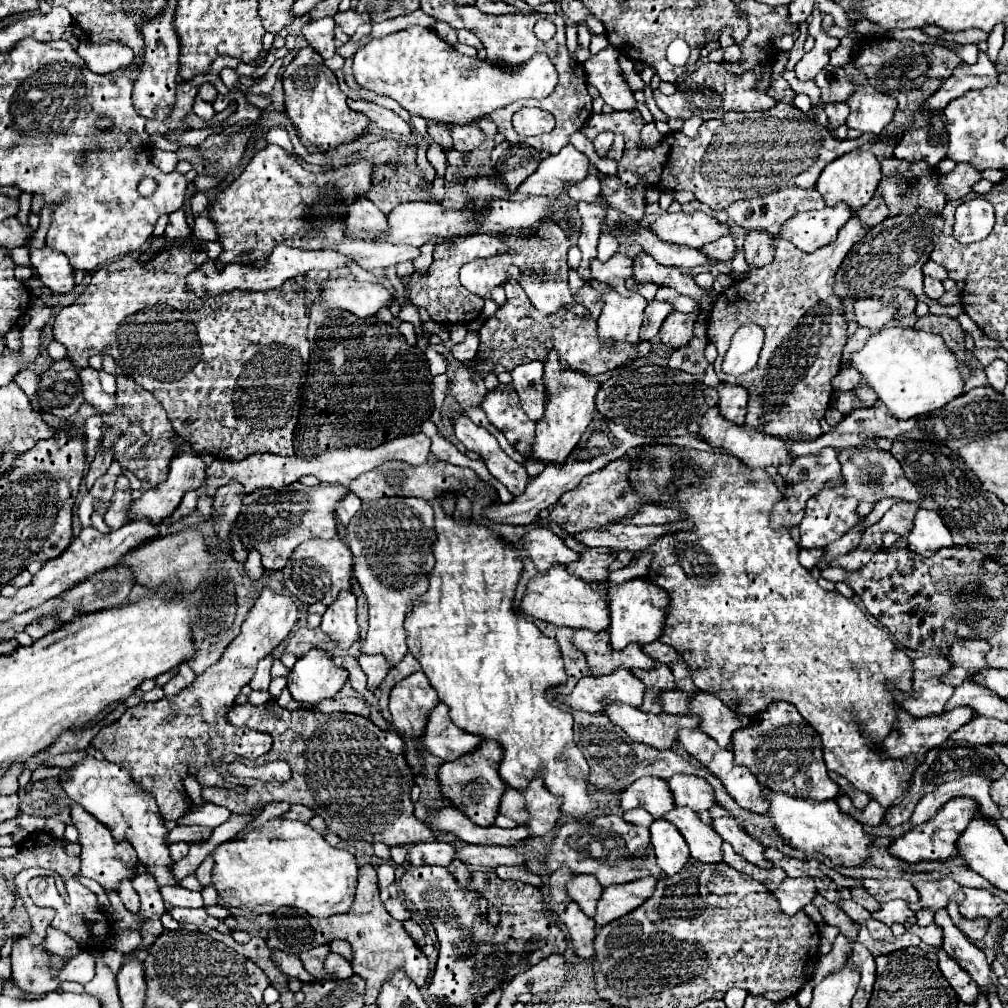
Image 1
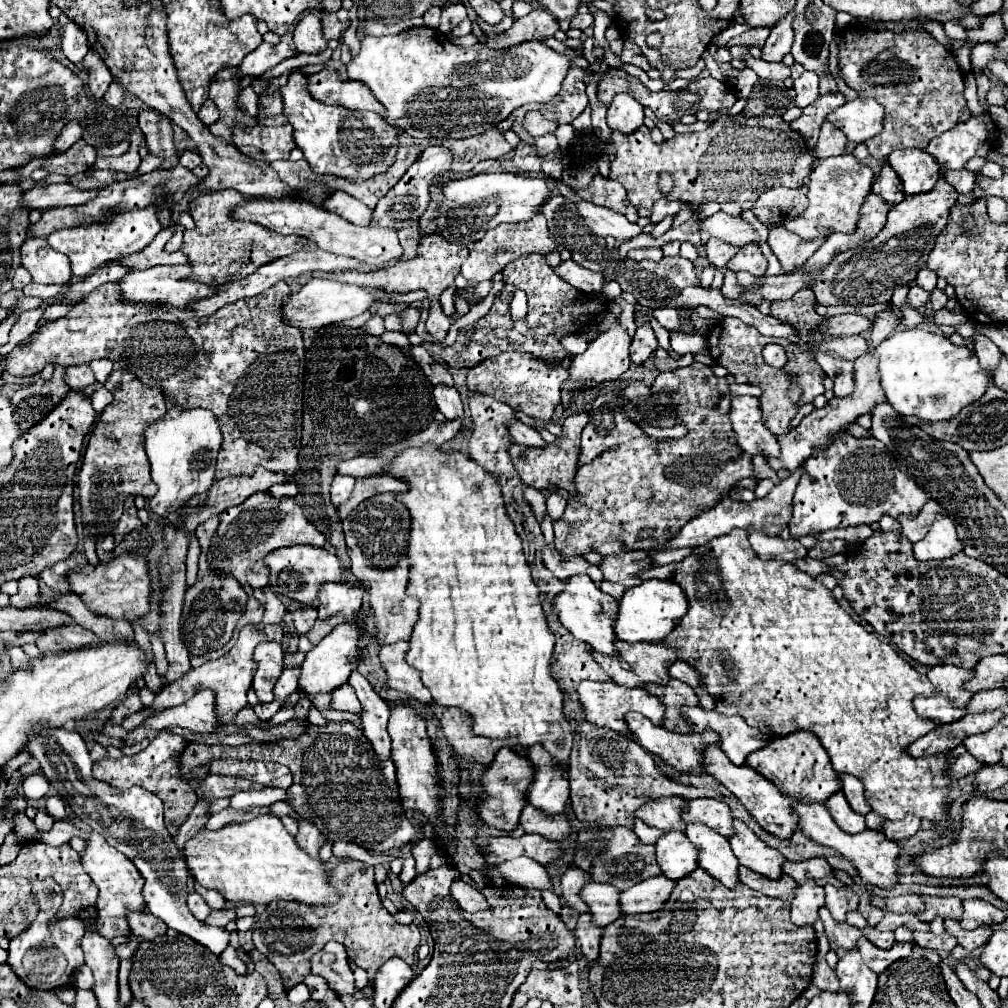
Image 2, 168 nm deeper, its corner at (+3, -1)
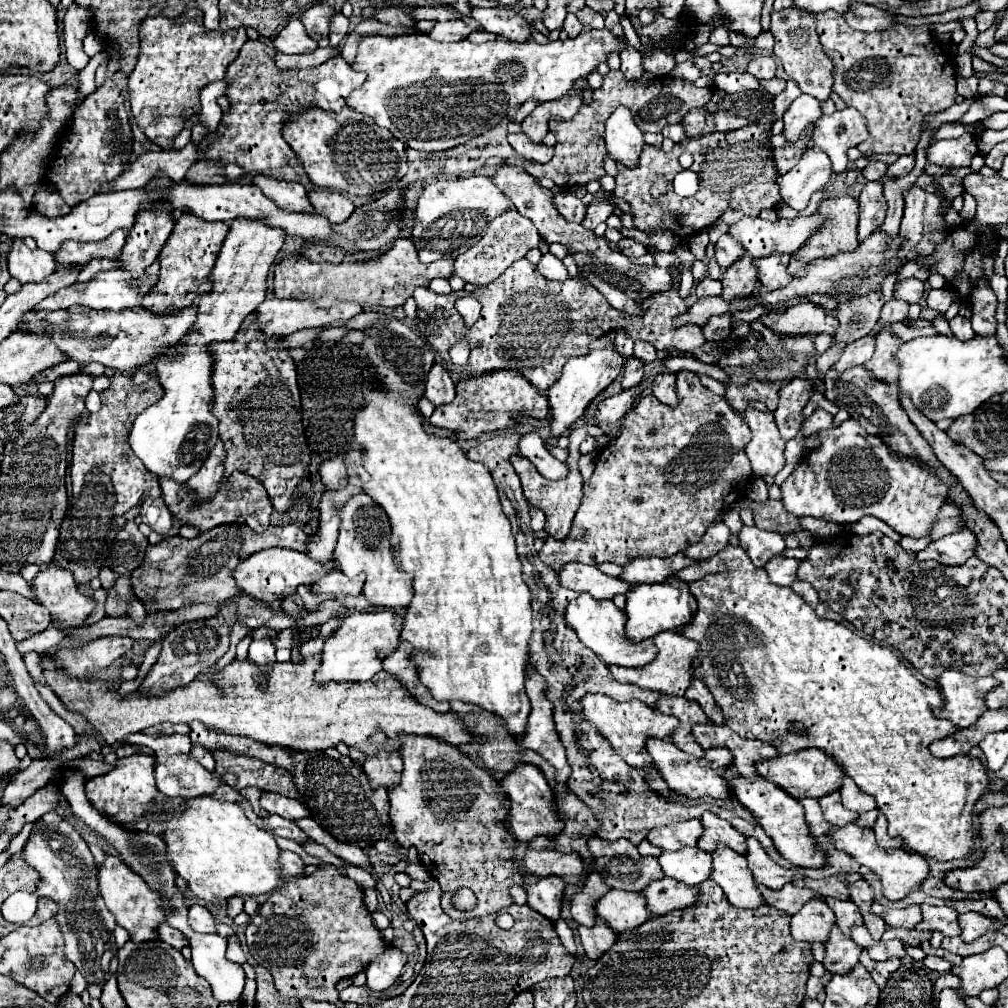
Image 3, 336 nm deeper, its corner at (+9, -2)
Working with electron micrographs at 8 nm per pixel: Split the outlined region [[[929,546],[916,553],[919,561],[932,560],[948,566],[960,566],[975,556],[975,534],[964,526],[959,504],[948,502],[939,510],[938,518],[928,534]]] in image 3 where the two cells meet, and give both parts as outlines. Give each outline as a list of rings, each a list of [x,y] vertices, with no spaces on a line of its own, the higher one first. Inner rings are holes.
[[[948,502],[939,510],[938,518],[933,523],[932,531],[928,534],[928,539],[934,541],[947,534],[956,533],[964,527],[962,511],[959,504]]]
[[[964,526],[956,533],[947,534],[934,541],[923,551],[916,553],[919,561],[932,560],[948,566],[960,566],[975,556],[976,546],[975,534]]]

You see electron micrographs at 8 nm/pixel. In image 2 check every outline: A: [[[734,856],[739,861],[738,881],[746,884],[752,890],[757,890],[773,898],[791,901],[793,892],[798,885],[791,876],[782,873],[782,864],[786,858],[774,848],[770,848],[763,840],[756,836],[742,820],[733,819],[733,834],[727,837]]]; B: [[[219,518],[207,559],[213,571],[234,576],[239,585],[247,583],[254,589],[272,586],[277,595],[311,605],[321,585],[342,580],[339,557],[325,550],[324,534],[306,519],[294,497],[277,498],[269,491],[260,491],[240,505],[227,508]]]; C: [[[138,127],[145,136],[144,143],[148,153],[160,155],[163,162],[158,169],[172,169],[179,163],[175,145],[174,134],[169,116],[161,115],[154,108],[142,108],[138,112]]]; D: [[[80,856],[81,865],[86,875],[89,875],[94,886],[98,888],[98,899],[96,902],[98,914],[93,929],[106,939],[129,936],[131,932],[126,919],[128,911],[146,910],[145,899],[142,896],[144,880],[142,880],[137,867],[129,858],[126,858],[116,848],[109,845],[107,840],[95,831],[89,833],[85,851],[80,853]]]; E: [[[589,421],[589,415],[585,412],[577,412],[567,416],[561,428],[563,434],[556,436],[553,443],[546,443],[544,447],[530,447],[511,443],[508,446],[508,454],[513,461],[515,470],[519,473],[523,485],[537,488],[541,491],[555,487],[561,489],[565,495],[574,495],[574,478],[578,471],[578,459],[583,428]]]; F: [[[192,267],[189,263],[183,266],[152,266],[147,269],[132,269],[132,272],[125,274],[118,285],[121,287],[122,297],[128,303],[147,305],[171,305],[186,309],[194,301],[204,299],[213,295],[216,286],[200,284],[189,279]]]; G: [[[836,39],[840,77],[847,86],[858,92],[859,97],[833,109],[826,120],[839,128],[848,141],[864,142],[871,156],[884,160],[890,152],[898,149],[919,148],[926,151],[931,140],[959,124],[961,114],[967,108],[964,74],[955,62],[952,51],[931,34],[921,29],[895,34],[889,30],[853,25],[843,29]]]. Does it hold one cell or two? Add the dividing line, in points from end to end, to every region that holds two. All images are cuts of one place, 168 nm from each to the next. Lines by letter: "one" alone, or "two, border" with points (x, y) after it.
A: two, border (739, 865), (748, 867), (754, 872), (770, 878), (779, 877), (782, 873)
B: two, border (323, 547), (303, 543), (273, 549), (264, 558), (264, 564), (269, 571), (268, 585)
C: one
D: one
E: one
F: one
G: two, border (859, 97), (869, 96), (884, 108), (881, 131), (868, 140), (863, 141)

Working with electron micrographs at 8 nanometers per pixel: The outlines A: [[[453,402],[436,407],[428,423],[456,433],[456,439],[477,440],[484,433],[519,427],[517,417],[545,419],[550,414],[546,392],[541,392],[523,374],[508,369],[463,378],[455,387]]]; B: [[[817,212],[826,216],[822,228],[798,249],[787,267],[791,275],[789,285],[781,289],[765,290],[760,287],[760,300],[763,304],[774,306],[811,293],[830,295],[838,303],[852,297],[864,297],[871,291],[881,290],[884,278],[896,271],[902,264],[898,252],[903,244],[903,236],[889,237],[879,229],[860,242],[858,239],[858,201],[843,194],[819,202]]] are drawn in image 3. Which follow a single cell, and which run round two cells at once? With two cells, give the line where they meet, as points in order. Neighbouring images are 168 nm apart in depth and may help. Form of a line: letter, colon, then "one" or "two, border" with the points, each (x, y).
A: one
B: two, border (860, 242), (853, 251), (838, 252), (825, 259), (811, 260), (802, 276), (792, 278)

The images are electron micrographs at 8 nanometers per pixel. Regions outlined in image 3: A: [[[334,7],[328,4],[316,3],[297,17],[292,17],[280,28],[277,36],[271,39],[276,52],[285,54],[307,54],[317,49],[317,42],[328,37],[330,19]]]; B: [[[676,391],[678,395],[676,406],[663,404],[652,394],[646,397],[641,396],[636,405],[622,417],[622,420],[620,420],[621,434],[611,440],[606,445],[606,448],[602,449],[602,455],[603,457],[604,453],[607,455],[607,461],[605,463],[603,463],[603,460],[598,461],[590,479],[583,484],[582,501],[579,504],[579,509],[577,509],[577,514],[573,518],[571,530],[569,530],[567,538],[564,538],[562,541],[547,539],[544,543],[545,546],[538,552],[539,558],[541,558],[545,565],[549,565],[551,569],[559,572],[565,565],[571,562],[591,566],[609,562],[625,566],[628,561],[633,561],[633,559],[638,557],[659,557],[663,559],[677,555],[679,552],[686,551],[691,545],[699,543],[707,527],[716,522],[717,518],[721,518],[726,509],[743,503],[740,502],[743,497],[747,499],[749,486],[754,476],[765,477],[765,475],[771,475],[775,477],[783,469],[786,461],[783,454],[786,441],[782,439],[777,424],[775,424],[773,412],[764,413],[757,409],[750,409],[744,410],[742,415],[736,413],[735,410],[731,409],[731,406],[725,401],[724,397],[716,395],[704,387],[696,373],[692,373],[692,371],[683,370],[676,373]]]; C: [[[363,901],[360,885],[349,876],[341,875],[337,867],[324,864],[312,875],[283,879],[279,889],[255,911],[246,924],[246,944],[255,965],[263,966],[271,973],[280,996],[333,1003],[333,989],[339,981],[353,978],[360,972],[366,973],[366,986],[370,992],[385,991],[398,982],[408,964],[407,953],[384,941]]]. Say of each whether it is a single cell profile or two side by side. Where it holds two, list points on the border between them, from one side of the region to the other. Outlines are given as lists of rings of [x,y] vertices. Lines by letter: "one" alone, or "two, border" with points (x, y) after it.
A: two, border (297, 16), (302, 22), (305, 31), (316, 42)
B: two, border (742, 415), (741, 419), (751, 431), (751, 437), (744, 446), (744, 453), (754, 475)
C: two, border (392, 944), (381, 952), (364, 971)

